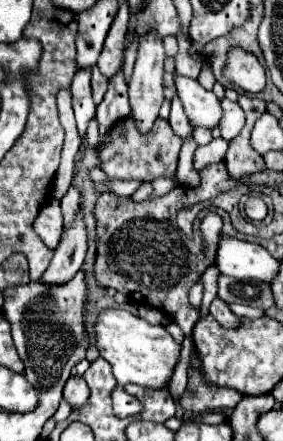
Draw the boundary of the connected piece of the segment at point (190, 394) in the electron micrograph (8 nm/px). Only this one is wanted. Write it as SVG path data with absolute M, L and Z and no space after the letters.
M192 349L190 367L188 367L188 387L178 399L180 407L184 411L194 411L194 413L234 409L240 403L242 395L230 387L210 385L202 373L201 365L200 355L196 353L196 349Z

